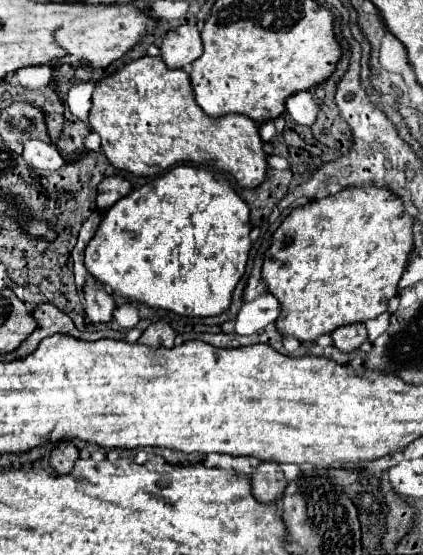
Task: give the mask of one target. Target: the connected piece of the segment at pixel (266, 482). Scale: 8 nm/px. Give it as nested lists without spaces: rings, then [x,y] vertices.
[[[262,461],[252,475],[252,493],[260,503],[272,503],[286,489],[286,477],[278,463]]]

